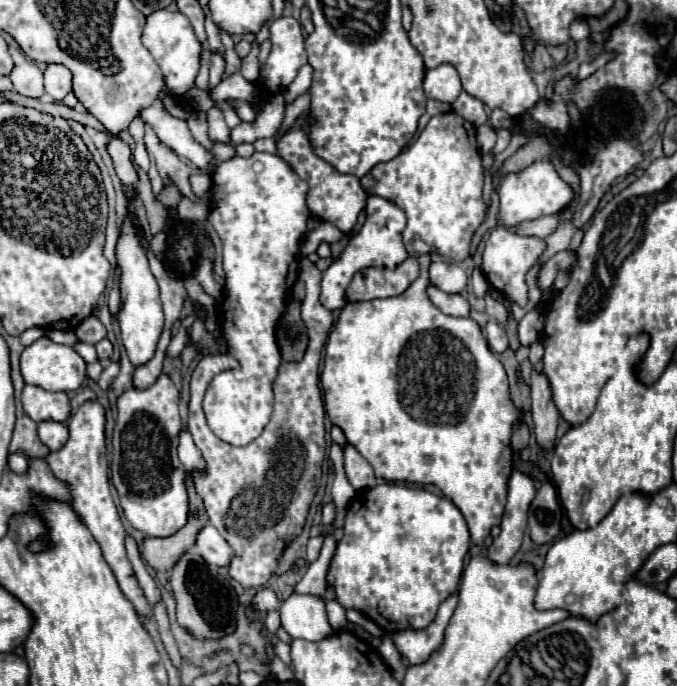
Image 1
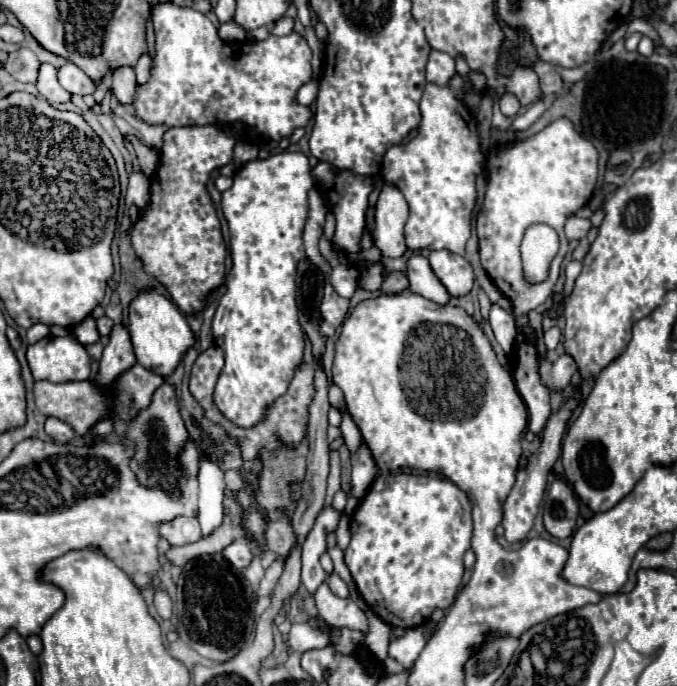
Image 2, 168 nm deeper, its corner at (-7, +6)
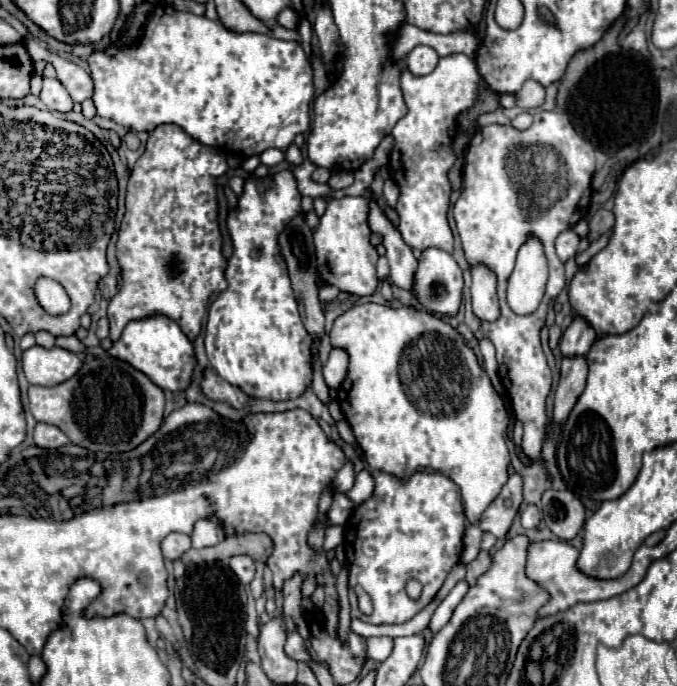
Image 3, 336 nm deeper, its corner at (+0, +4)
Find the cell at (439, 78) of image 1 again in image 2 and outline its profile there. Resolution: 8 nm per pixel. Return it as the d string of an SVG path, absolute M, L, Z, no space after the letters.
M430 52L428 64L426 64L426 80L438 86L446 86L456 76L456 62L446 52Z

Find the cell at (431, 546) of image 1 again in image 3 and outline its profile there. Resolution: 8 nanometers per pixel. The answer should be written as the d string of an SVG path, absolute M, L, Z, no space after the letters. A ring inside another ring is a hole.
M417 472L407 482L393 478L391 474L375 474L375 492L369 500L359 504L351 518L345 524L345 556L349 568L349 604L351 618L359 618L369 624L403 624L411 620L417 612L421 612L433 596L443 586L449 570L459 564L463 550L463 532L465 532L465 512L459 494L459 486L441 472ZM409 578L417 578L423 586L419 600L413 600L405 592L405 584ZM353 586L363 586L363 590L371 596L373 614L365 616L357 608L357 596Z

